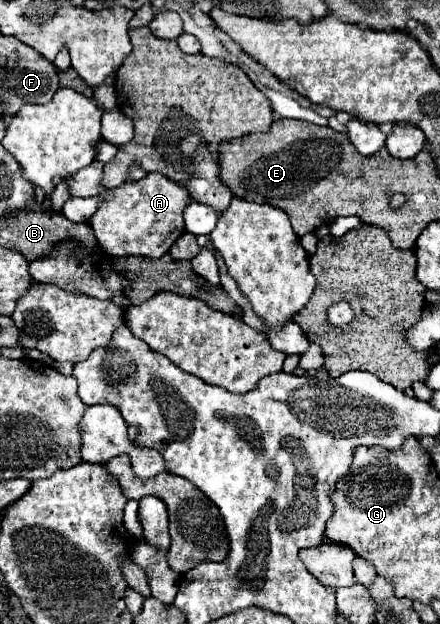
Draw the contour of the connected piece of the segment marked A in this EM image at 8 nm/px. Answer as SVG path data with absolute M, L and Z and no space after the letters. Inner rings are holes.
M93 161L89 167L77 171L77 175L67 179L73 197L105 197L105 203L101 203L101 207L89 221L99 245L115 257L139 255L159 259L161 255L165 255L171 245L185 233L183 211L191 203L187 187L171 181L163 173L149 173L145 179L141 179L141 183L125 183L115 189L103 189L101 175L101 163Z

